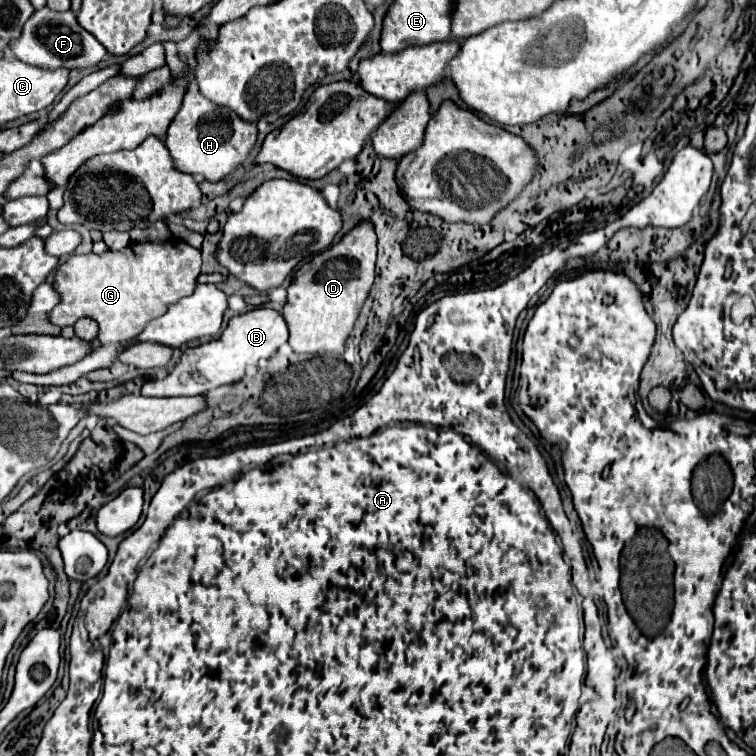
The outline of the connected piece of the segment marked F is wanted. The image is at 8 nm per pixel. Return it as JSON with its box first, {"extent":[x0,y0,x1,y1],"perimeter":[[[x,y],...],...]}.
{"extent":[9,8,107,68],"perimeter":[[[39,8],[33,12],[33,16],[25,22],[23,32],[17,40],[9,44],[9,50],[27,64],[39,66],[39,68],[89,68],[97,66],[107,50],[95,40],[93,34],[81,28],[75,14],[71,10],[65,12],[53,12],[51,8]]]}

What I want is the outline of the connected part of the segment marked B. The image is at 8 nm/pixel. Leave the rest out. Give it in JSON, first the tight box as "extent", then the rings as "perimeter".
{"extent":[141,308,289,396],"perimeter":[[[255,308],[233,316],[223,334],[207,344],[187,348],[179,364],[163,380],[147,380],[141,388],[143,396],[199,396],[223,384],[239,382],[249,366],[257,366],[261,358],[271,358],[277,348],[287,342],[289,332],[285,318],[273,308]]]}

